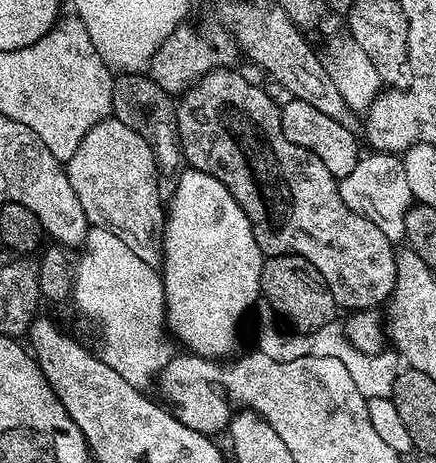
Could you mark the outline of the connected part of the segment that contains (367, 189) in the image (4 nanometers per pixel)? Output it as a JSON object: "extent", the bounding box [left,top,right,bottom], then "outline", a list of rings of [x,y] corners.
{"extent":[339,151,413,242],"outline":[[[372,151],[370,155],[360,155],[353,171],[339,180],[339,193],[349,210],[373,222],[373,226],[377,226],[377,230],[381,230],[385,238],[393,242],[402,241],[405,236],[403,227],[407,210],[413,203],[409,181],[405,179],[403,161],[398,155],[389,152]]]}

